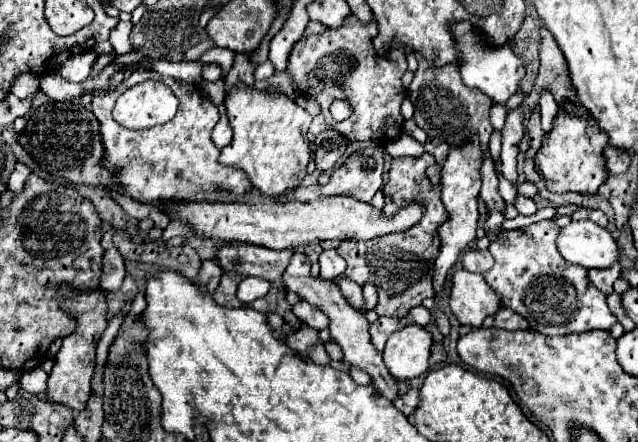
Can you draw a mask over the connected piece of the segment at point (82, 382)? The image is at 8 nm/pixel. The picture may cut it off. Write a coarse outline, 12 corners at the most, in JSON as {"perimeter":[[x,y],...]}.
{"perimeter":[[61,284],[77,320],[55,356],[47,398],[85,408],[95,348],[107,328],[105,290]]}

